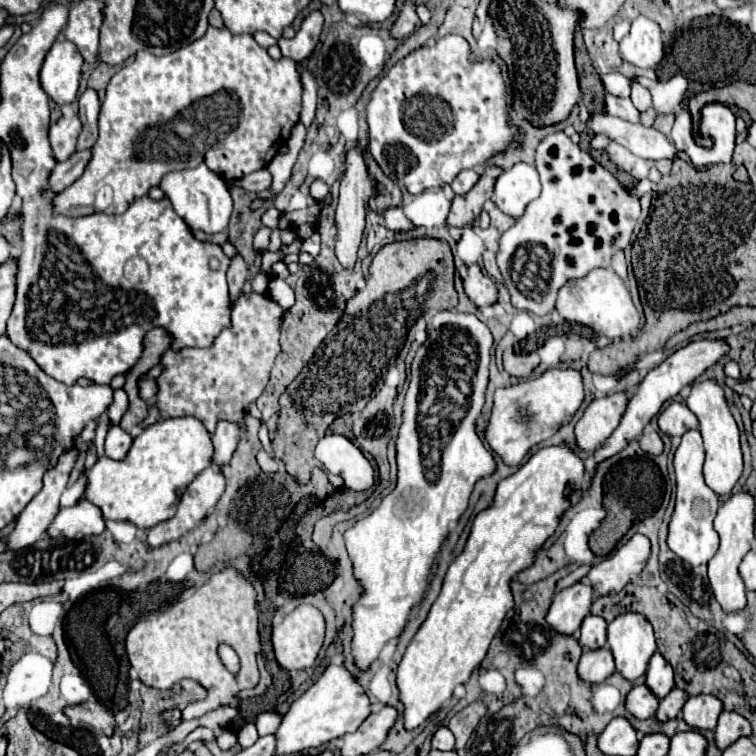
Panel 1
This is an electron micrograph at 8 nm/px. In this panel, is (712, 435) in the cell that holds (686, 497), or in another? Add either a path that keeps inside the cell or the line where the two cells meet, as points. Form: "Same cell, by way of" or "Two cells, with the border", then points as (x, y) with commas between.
Two cells, with the border (698, 429), (705, 446), (706, 457), (703, 467), (705, 483), (719, 496)

